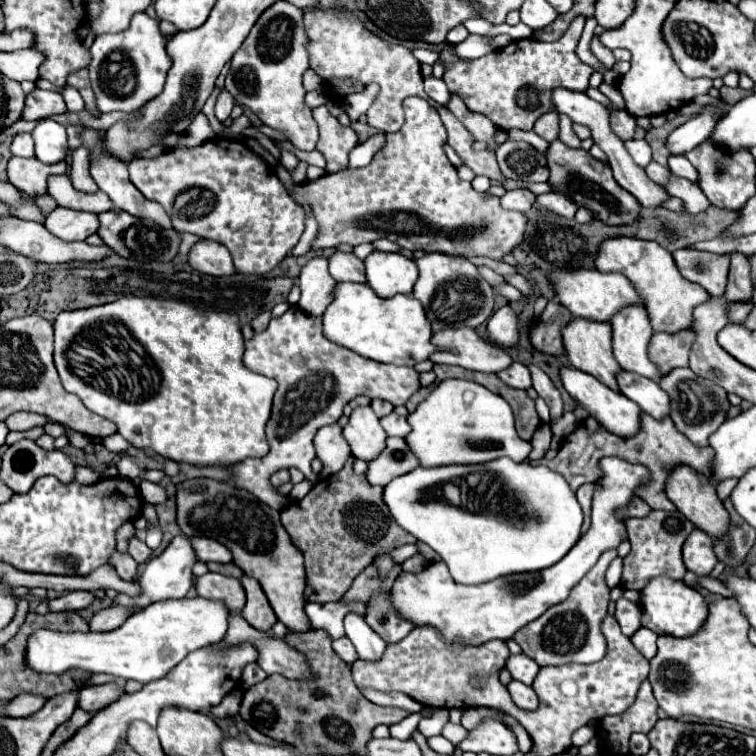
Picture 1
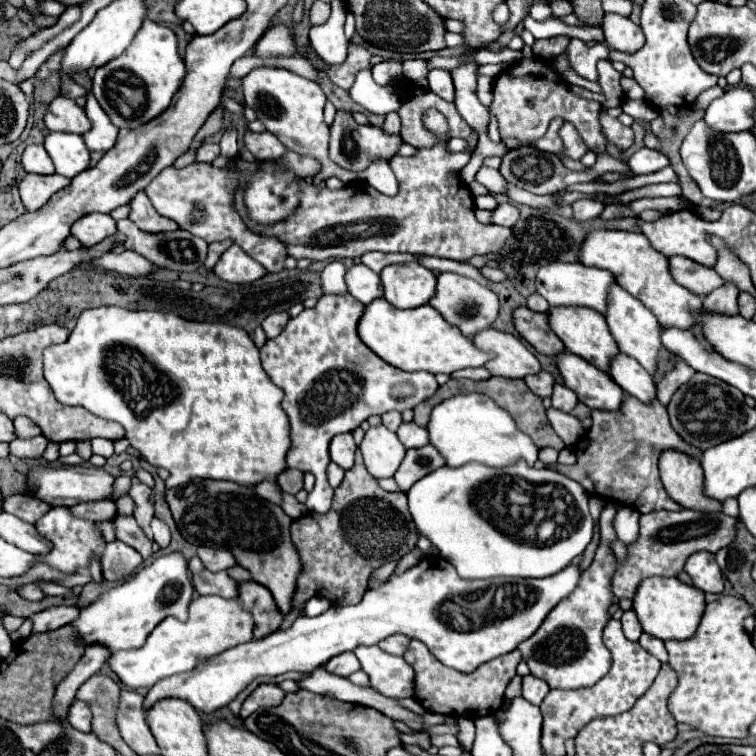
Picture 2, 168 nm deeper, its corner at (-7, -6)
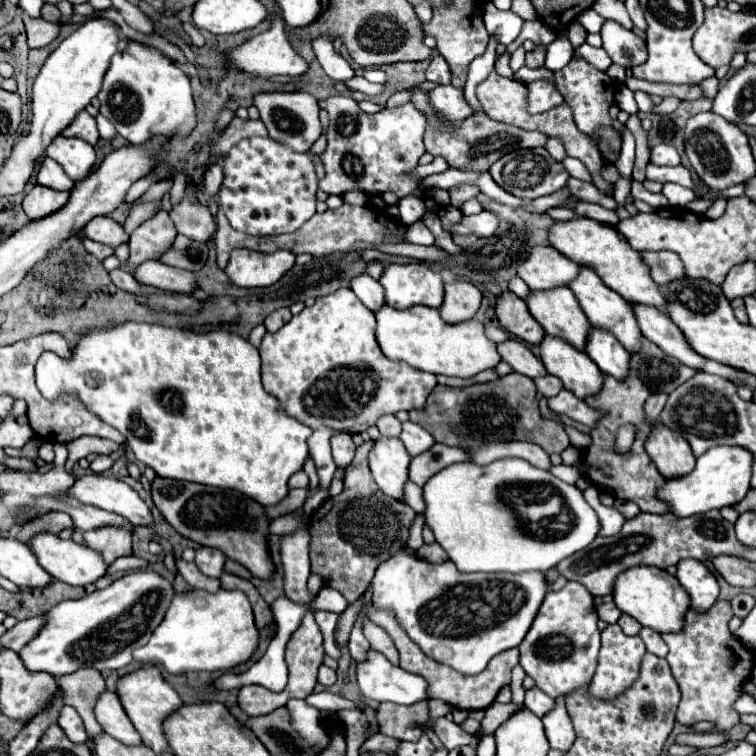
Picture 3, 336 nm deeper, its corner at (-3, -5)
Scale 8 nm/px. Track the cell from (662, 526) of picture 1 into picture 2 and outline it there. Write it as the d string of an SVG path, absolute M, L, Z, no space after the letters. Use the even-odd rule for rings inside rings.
M678 510L678 512L650 512L640 516L638 540L626 546L626 558L616 560L616 572L612 576L612 592L618 598L632 598L638 584L650 576L678 576L690 554L700 550L714 550L714 554L736 538L736 518L722 512L698 512L698 510Z

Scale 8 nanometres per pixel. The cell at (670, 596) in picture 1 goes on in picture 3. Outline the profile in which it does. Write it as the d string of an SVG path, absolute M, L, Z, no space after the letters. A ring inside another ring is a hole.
M632 567L626 575L618 575L618 583L614 583L614 603L642 627L650 627L658 633L678 633L684 629L684 615L690 609L690 595L678 579L664 569Z

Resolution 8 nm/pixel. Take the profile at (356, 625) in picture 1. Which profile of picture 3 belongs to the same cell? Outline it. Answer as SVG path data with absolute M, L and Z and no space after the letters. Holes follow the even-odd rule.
M366 651L366 659L362 663L356 665L356 677L358 677L358 685L364 697L374 699L374 701L390 701L390 703L398 703L398 705L412 705L416 701L428 699L426 695L426 681L416 675L410 673L406 669L402 669L400 665L392 665L384 655L380 655L378 651Z

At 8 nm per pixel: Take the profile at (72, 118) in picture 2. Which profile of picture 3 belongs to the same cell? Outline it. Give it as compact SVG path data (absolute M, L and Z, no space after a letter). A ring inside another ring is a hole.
M80 111L74 121L70 123L70 127L66 127L62 131L64 137L80 137L84 141L88 141L90 145L94 145L98 141L98 129L96 129L96 121L90 113Z

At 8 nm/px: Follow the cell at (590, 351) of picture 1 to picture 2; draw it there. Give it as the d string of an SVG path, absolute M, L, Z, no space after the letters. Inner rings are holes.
M548 308L546 314L548 314L550 328L554 330L556 336L560 336L566 350L570 350L572 354L576 354L584 360L590 360L590 364L608 372L612 356L618 354L618 346L600 312L594 312L592 308Z

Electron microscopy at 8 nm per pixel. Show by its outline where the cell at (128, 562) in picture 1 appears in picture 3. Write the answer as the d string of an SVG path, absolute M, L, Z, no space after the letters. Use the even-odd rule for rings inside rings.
M100 527L98 531L84 533L86 545L102 555L106 565L112 565L118 557L132 555L132 535L122 527Z

